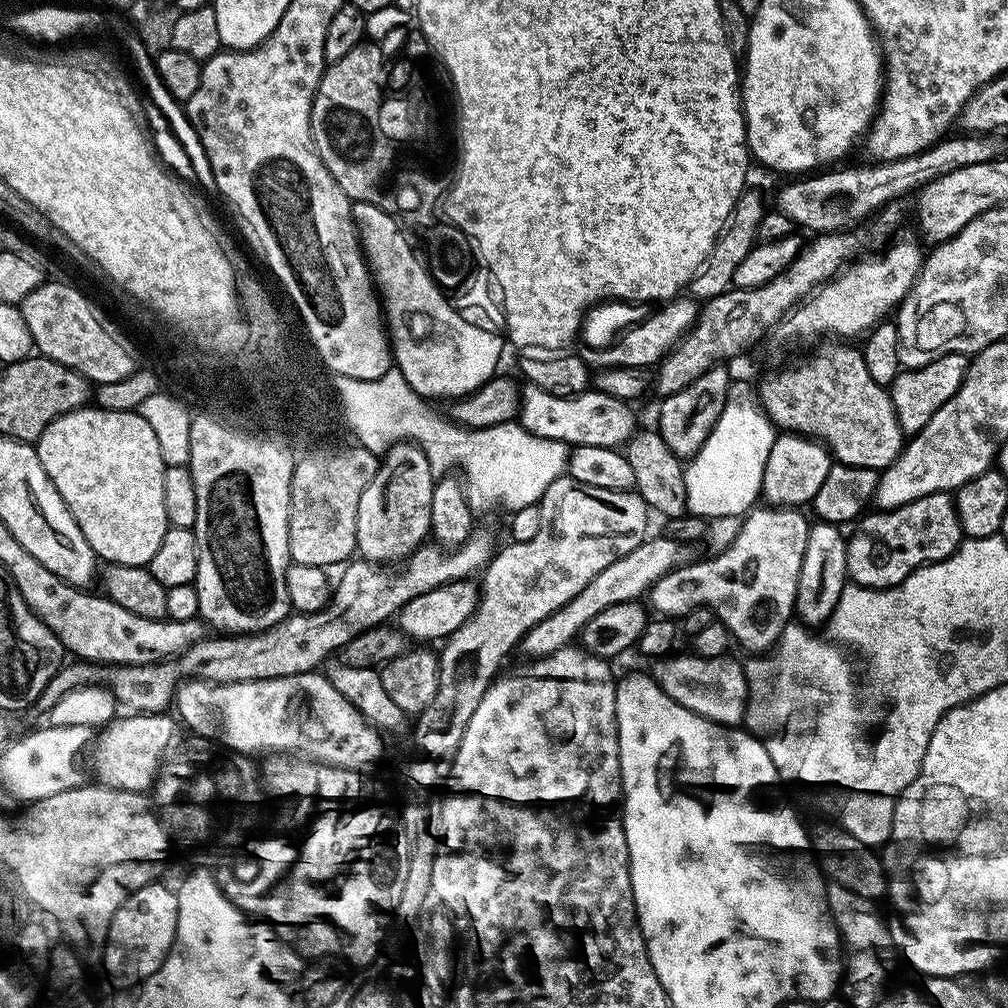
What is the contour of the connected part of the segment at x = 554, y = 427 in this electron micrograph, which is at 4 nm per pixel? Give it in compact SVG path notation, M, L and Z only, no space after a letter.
M528 382L522 388L518 422L530 430L530 434L561 440L569 446L581 444L614 448L623 445L637 431L638 423L632 408L629 401L619 400L605 392L589 390L579 392L577 396L555 396L539 383Z

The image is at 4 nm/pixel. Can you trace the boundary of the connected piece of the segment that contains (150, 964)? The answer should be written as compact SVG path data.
M161 882L148 884L128 898L108 928L103 945L102 964L108 967L116 986L135 986L162 966L172 949L178 922L178 902L175 891Z

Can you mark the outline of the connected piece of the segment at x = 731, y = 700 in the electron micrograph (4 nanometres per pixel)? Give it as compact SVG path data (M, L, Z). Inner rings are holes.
M689 654L689 656L676 655L669 655L657 663L660 665L657 666L656 672L654 671L654 679L660 685L660 689L670 698L674 698L674 702L686 706L686 710L690 710L707 720L712 720L715 724L739 725L744 719L744 712L748 709L748 679L744 676L744 664L741 661L731 660L731 655L728 654L714 658L695 654Z

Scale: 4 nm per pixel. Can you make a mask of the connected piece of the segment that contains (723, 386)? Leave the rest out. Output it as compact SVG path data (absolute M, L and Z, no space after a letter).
M717 366L706 370L706 374L702 374L702 378L694 378L694 382L690 382L690 386L686 386L686 390L678 390L659 401L658 431L662 434L666 446L670 446L670 450L674 450L676 456L681 458L696 456L698 450L702 450L706 438L710 438L710 434L726 406L726 398L733 381L733 377L728 376L726 369L727 367Z

